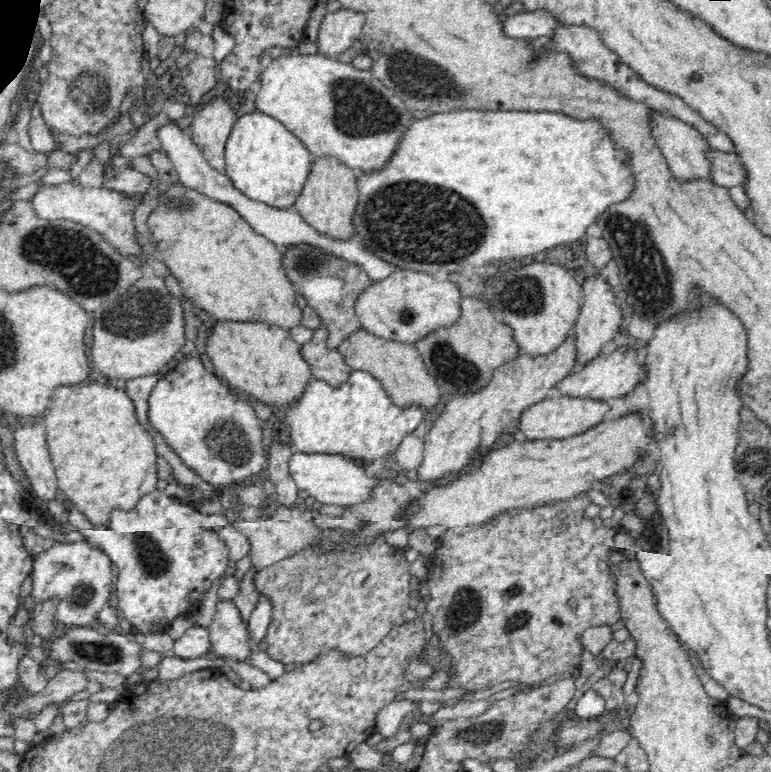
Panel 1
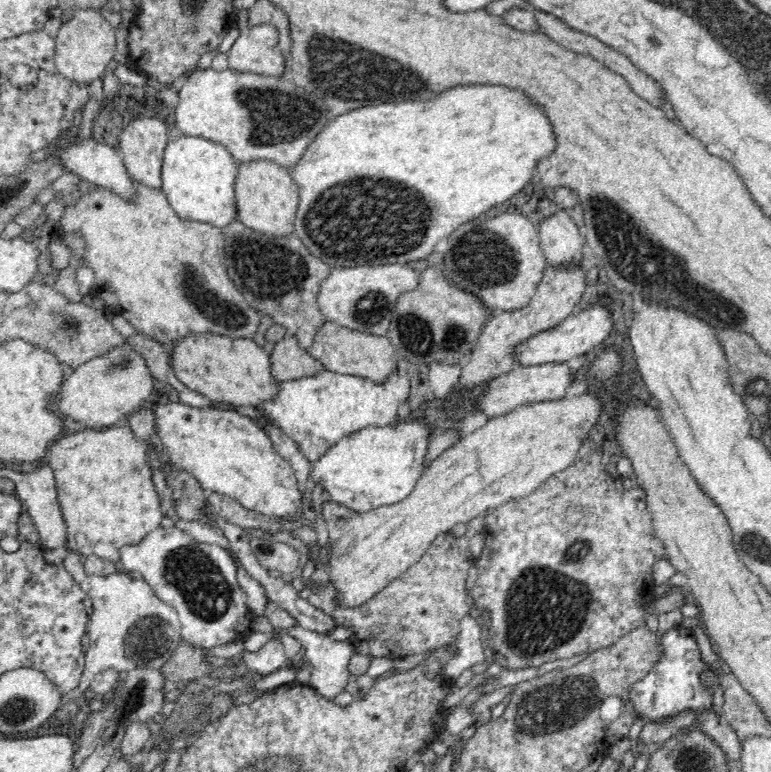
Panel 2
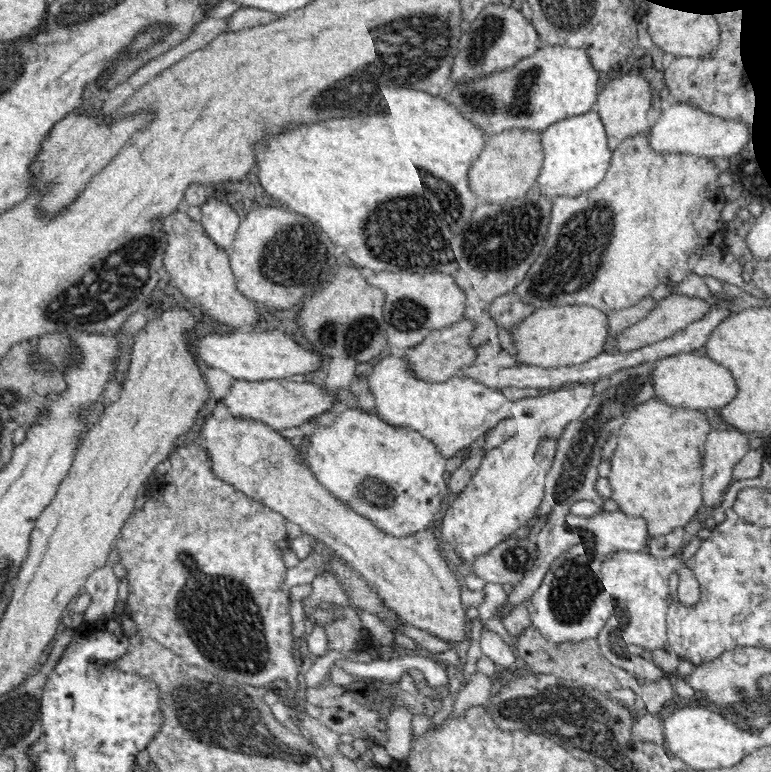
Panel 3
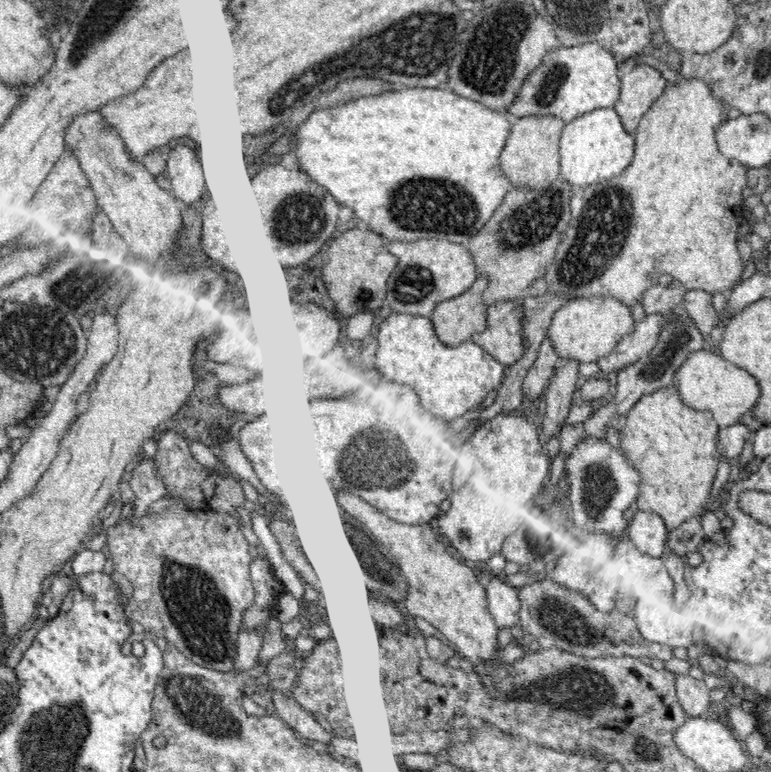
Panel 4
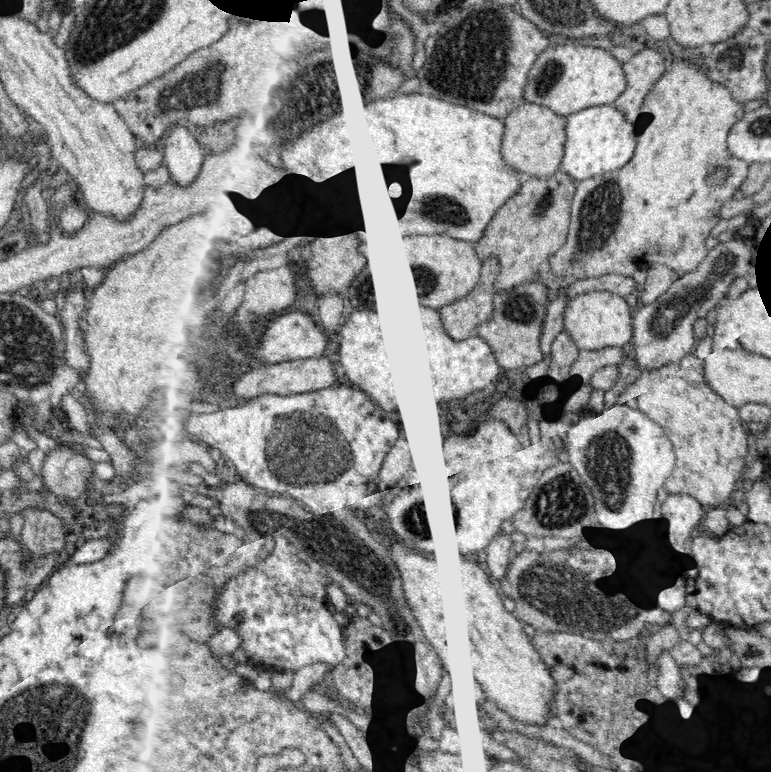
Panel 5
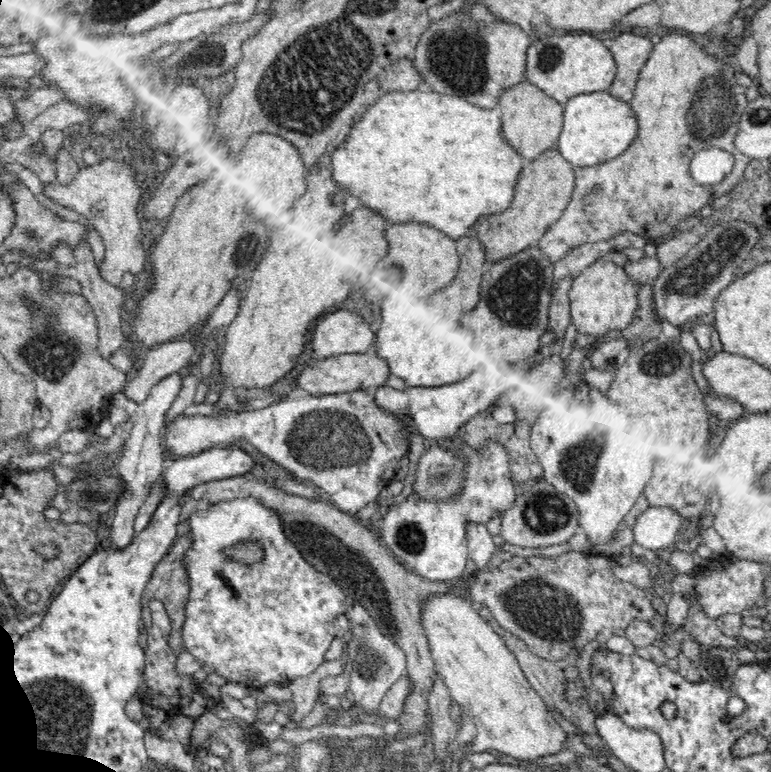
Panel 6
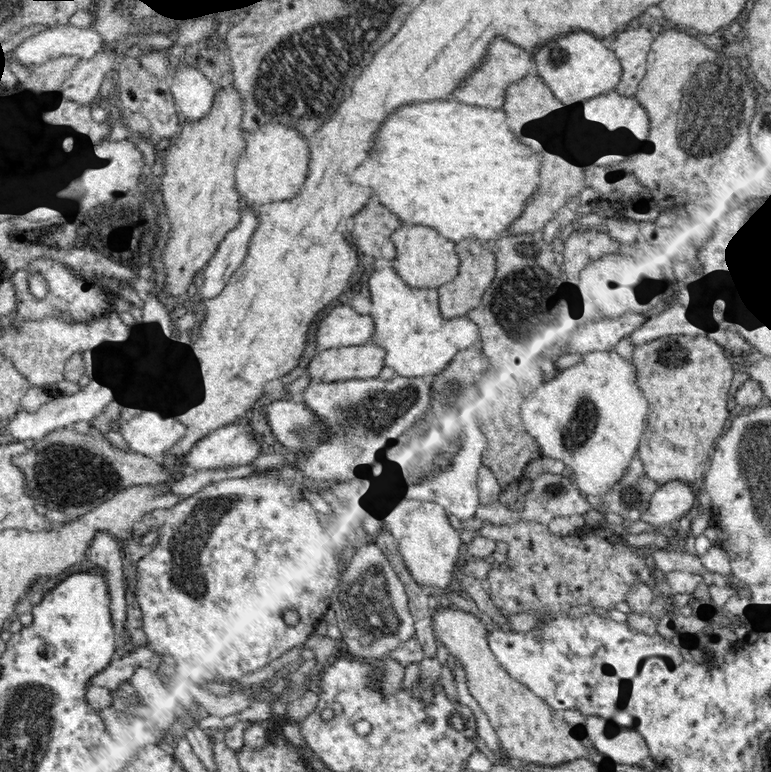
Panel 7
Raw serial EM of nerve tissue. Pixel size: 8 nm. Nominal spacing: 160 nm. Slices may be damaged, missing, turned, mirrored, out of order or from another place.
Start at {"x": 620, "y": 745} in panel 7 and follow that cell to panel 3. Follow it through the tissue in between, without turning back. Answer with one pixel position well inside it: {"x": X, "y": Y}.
{"x": 706, "y": 741}

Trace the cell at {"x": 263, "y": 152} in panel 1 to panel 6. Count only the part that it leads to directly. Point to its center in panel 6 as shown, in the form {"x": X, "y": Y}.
{"x": 597, "y": 127}

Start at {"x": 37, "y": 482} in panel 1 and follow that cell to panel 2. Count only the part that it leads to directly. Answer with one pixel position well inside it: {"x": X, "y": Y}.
{"x": 37, "y": 492}

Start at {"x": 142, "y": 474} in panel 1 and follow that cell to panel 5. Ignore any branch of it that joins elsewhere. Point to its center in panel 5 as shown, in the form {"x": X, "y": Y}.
{"x": 705, "y": 430}

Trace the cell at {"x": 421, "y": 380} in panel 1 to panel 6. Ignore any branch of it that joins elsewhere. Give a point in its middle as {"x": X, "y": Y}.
{"x": 447, "y": 308}

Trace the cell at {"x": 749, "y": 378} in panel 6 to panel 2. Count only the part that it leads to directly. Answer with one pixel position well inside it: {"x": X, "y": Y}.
{"x": 99, "y": 394}

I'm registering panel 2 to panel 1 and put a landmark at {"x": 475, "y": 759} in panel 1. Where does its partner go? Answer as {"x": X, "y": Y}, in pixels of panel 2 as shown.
{"x": 562, "y": 732}

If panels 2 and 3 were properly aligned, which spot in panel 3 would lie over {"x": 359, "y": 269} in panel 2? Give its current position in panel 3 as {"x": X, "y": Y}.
{"x": 417, "y": 283}

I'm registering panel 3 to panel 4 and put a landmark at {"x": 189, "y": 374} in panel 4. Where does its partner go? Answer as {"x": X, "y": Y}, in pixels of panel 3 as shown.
{"x": 204, "y": 379}

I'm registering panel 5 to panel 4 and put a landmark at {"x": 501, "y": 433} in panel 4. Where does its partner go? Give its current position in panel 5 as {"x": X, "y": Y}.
{"x": 493, "y": 440}

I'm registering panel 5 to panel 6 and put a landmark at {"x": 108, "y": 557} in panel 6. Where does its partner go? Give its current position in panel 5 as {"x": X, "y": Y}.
{"x": 80, "y": 566}

